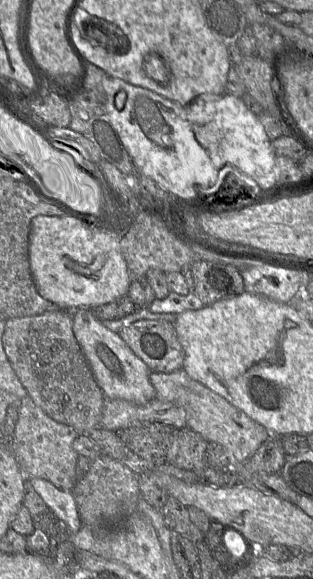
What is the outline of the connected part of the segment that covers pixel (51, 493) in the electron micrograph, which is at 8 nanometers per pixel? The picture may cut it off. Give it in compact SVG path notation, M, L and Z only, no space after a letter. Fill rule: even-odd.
M29 478L29 480L34 490L63 523L67 531L71 534L77 533L82 522L72 491L61 490L51 482L41 478Z

